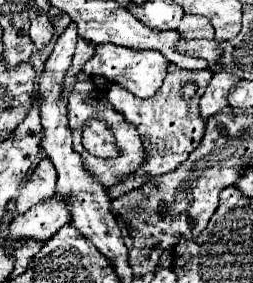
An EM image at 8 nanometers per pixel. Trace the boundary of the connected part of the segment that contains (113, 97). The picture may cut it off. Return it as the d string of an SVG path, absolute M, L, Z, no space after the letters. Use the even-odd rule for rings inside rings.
M170 65L162 87L158 89L158 93L152 99L138 99L132 93L124 91L120 85L110 83L108 93L106 93L108 103L118 113L122 113L128 123L132 123L138 129L138 135L140 135L140 139L144 143L144 151L146 151L146 163L138 171L126 175L124 179L164 175L164 173L170 173L172 169L176 169L184 159L188 159L188 155L196 149L196 145L200 143L200 139L204 135L206 123L204 123L204 119L200 119L198 99L202 97L202 93L208 87L210 79L212 79L212 71L210 69L204 69L204 71L188 71L188 69ZM184 81L196 81L196 85L198 85L196 95L190 101L184 101L180 97L180 87L182 87Z

